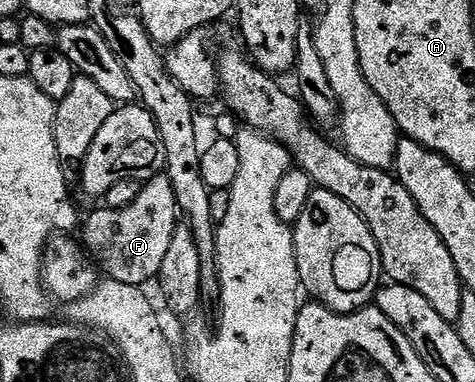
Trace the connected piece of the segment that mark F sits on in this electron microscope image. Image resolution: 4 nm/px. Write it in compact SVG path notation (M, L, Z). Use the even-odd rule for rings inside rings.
M161 174L150 179L139 189L132 205L114 210L102 206L94 211L86 220L82 242L91 259L102 272L104 270L107 273L105 275L111 281L144 286L148 280L153 281L157 277L160 265L164 264L165 253L168 252L179 218L180 211L176 204L175 192L172 191L172 184L164 174Z

